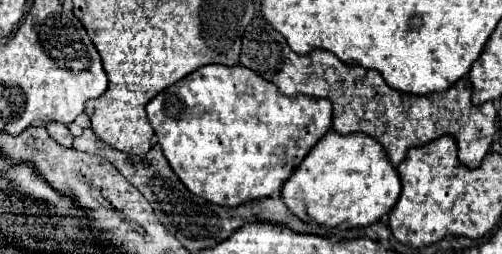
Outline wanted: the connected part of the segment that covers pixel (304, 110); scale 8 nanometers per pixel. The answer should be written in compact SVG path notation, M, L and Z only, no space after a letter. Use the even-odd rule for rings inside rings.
M209 64L157 94L147 104L147 118L169 166L189 192L219 206L239 206L281 190L283 182L293 174L317 140L331 130L333 106L327 98L311 98L303 94L285 96L273 82L267 82L241 64Z

